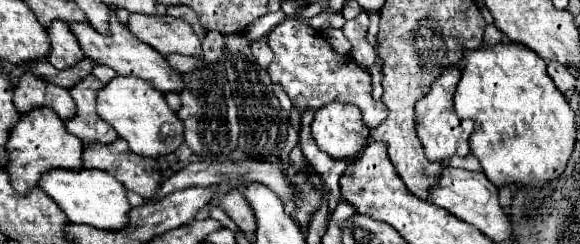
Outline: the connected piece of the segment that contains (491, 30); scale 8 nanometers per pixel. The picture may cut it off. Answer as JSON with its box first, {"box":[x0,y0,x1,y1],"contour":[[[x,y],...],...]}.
{"box":[484,24,501,45],"contour":[[[494,24],[486,26],[484,31],[484,45],[495,45],[501,42],[501,30]]]}

